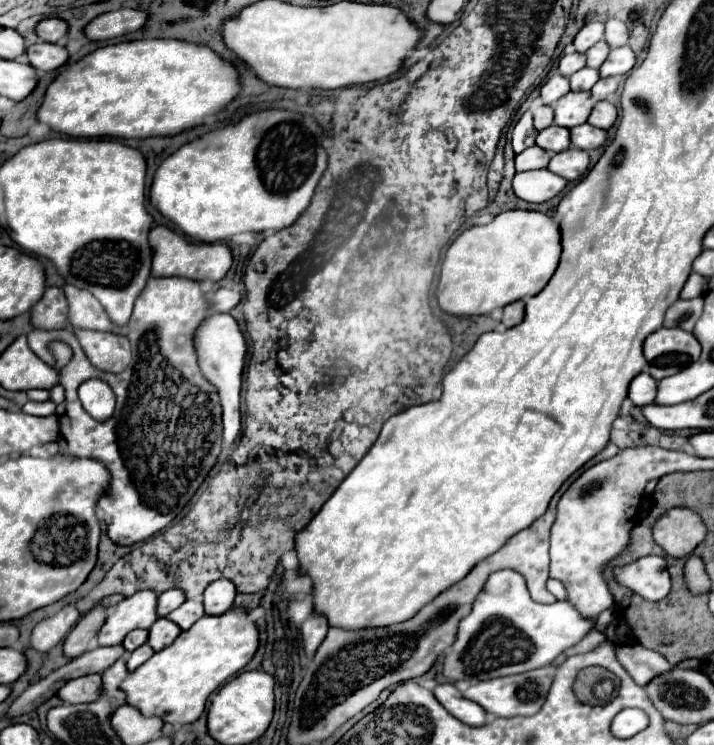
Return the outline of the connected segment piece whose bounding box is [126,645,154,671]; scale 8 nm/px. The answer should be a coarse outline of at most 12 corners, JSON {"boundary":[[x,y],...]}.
{"boundary":[[140,645],[128,655],[128,671],[152,657],[152,647]]}

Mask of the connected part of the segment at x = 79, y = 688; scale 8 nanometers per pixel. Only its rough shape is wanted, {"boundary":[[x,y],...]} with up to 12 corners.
{"boundary":[[100,675],[66,681],[56,695],[88,703],[100,695]]}

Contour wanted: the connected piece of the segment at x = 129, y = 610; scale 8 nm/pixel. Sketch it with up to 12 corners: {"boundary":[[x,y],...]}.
{"boundary":[[138,591],[108,613],[98,645],[120,645],[156,617],[156,593]]}

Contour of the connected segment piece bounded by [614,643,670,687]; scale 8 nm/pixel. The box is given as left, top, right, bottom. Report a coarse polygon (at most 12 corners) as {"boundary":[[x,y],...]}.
{"boundary":[[616,645],[620,665],[642,687],[670,665],[660,653]]}

